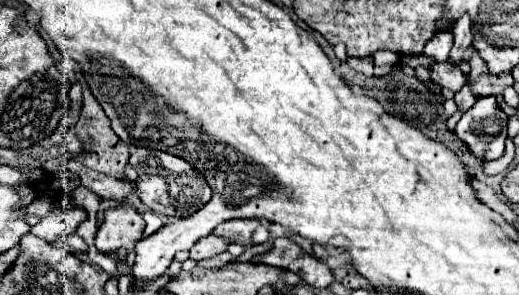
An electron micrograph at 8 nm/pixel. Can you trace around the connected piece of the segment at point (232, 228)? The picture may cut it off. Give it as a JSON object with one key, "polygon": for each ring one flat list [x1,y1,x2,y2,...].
{"polygon":[[232,219,232,221,226,221,226,223,218,225,218,227,214,229,214,233,216,233,216,235,224,235,224,237,228,237,228,239,234,239,236,243,244,245,246,249,250,249,250,247,252,247,252,241,250,241,252,231,254,231,258,225,260,225,260,223,258,223,256,219]]}

